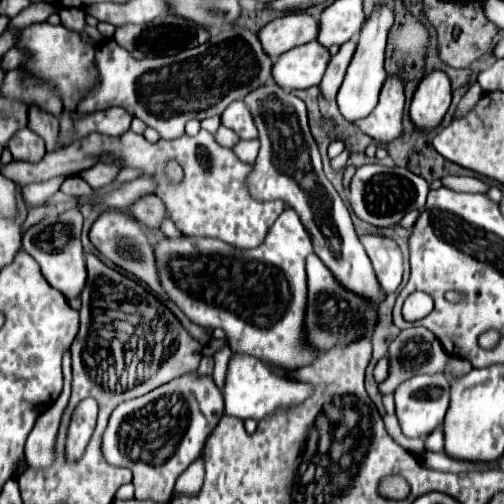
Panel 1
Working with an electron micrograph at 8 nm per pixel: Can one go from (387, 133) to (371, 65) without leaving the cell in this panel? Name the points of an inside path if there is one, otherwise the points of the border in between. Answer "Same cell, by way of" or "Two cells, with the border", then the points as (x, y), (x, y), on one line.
Two cells, with the border (352, 123), (354, 121), (366, 118), (377, 107), (382, 87), (384, 86), (385, 80), (388, 78), (388, 75)

